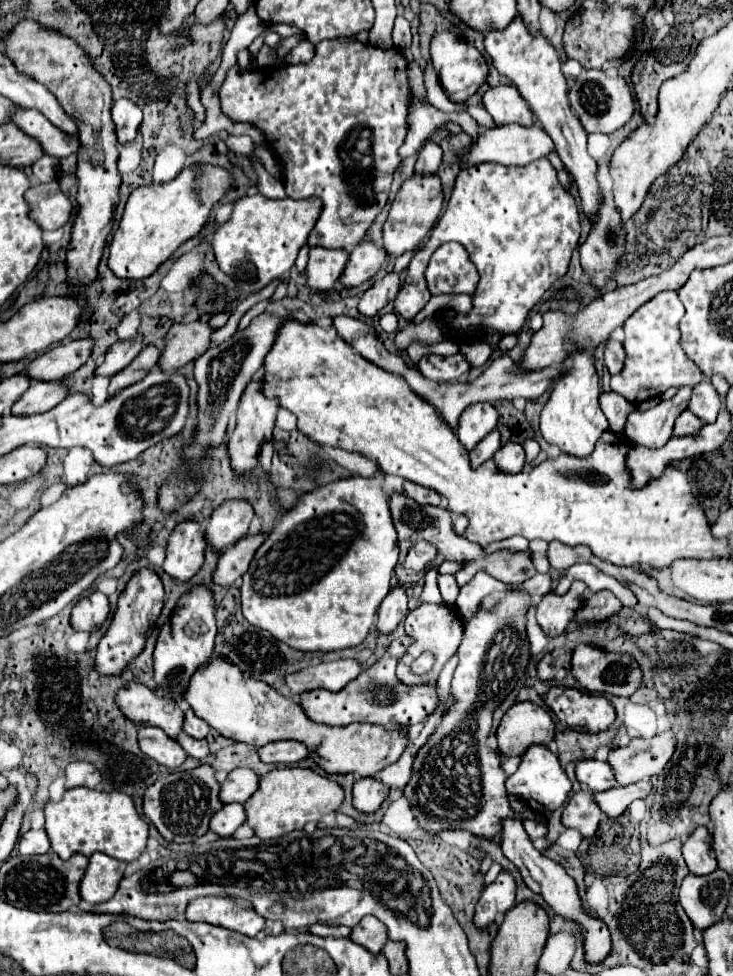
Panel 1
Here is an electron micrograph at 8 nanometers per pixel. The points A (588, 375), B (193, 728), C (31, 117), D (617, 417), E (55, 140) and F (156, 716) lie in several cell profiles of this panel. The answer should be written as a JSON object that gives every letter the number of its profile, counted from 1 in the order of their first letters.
{"A":1,"B":2,"C":3,"D":4,"E":3,"F":5}

